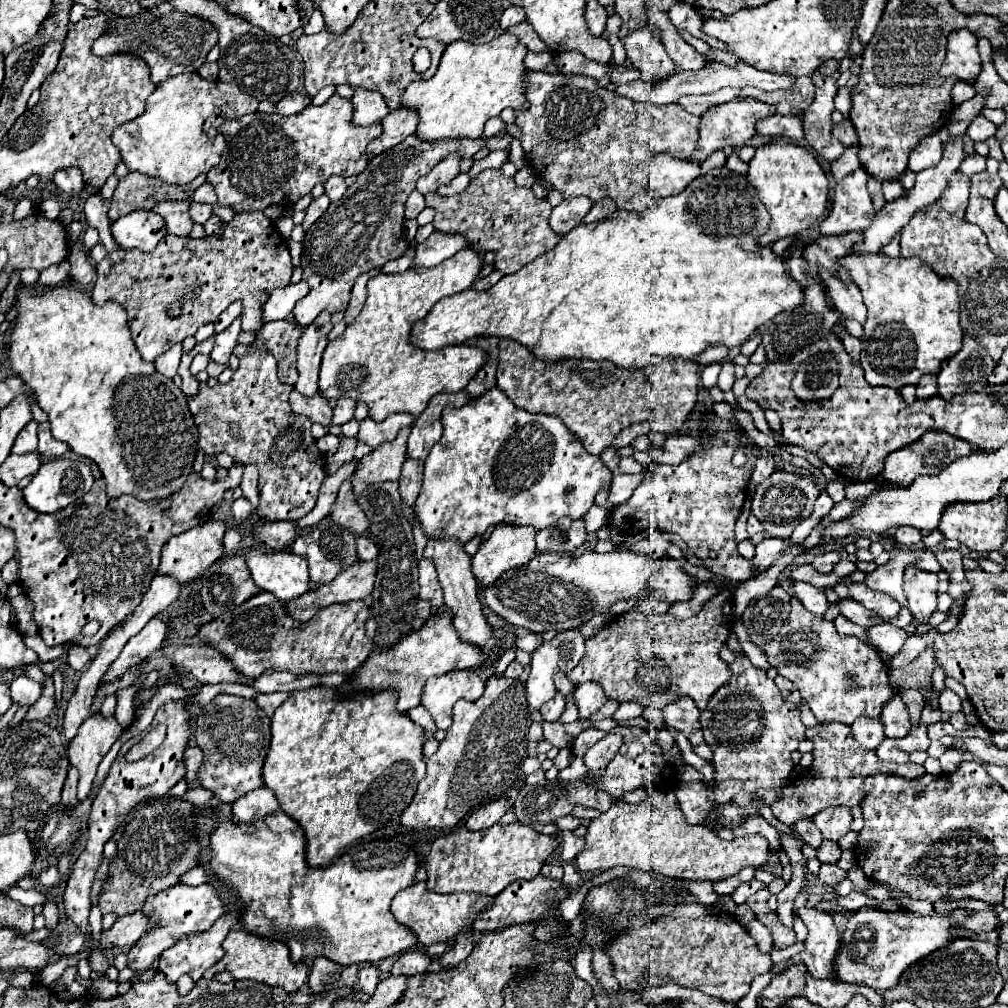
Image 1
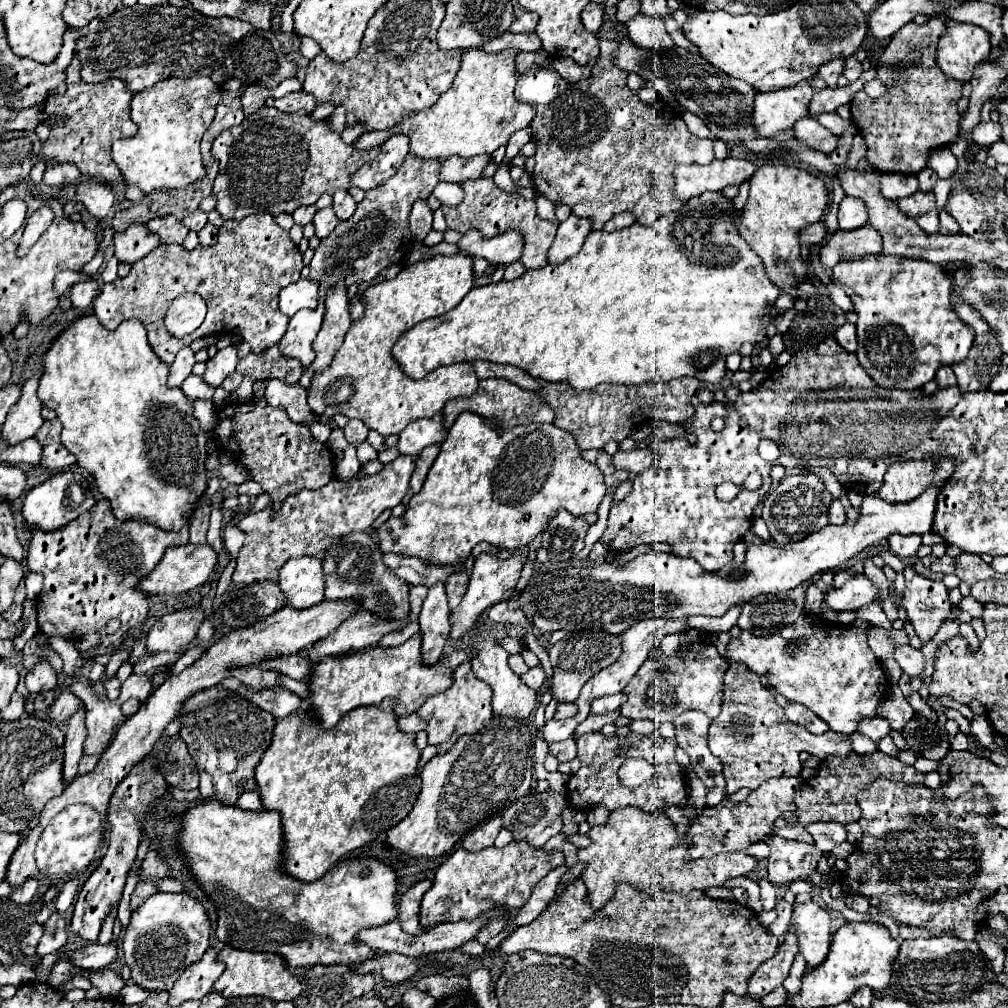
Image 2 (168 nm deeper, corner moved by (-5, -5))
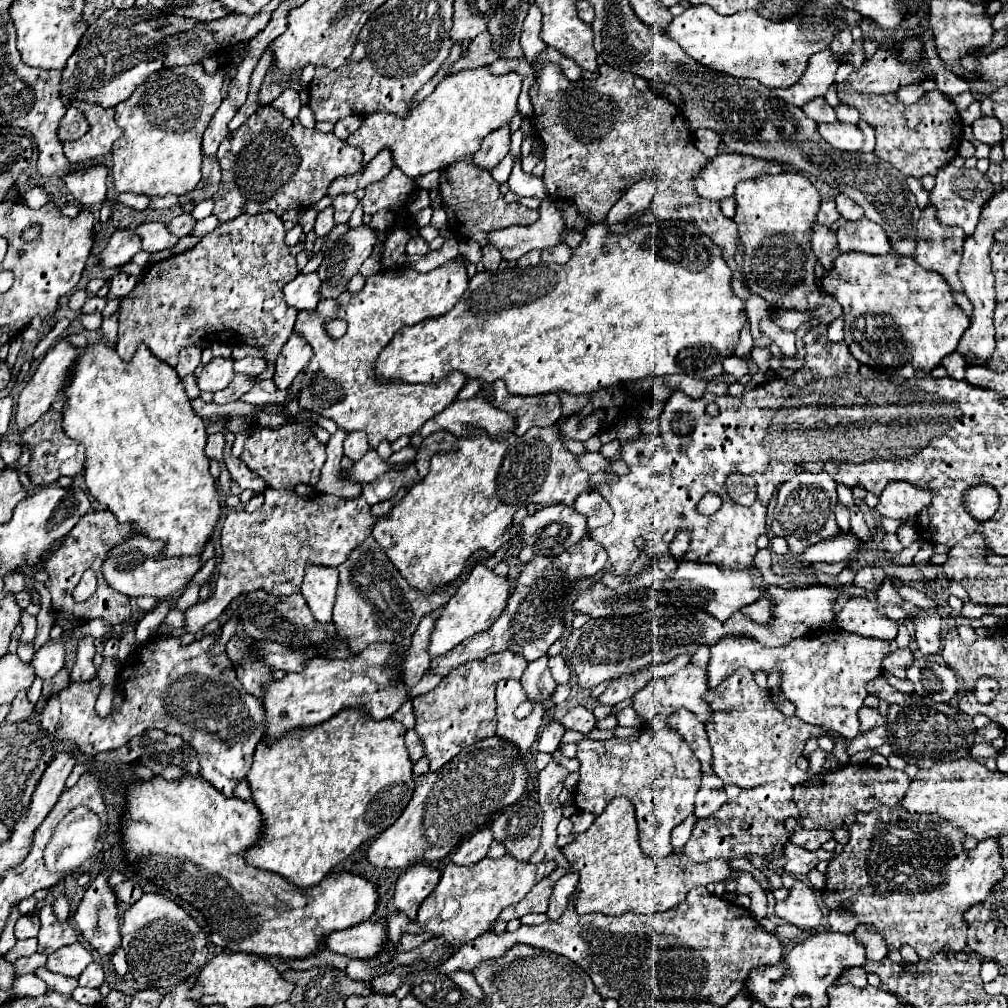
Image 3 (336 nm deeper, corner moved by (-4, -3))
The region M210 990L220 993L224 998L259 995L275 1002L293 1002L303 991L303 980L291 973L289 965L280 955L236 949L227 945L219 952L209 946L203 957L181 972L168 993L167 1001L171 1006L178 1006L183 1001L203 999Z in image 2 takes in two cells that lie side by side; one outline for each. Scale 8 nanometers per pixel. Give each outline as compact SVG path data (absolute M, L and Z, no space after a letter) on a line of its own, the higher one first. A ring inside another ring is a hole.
M225 945L217 953L219 962L225 964L224 972L215 981L213 990L224 998L259 995L269 997L275 1002L291 1001L303 991L303 980L291 973L289 965L282 956L271 952L257 952L236 949Z
M209 946L203 957L189 964L181 972L168 993L168 1004L178 1006L183 1001L200 1000L213 990L215 981L225 968L225 964L218 961L217 953L217 949Z

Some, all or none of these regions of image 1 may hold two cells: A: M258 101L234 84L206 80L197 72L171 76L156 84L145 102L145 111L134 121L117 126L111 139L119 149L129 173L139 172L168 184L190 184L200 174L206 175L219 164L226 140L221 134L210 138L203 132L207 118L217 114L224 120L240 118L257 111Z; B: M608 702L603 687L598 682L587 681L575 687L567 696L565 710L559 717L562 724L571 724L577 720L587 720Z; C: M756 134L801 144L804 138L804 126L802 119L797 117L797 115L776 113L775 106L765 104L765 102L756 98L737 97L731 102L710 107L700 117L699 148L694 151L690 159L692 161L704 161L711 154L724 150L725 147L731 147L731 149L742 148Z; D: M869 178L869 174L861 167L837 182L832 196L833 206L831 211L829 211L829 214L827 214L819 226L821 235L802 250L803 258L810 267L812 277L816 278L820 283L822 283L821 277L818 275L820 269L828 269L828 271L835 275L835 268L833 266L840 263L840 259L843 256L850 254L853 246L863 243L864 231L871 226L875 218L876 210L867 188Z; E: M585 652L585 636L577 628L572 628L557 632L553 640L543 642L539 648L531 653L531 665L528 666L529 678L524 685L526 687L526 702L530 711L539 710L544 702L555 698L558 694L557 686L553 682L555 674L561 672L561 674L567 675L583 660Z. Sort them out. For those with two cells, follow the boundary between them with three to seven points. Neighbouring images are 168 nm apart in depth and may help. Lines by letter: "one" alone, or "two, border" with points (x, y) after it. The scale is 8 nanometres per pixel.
A: one
B: two, border (573, 692), (573, 699), (580, 719)
C: two, border (775, 113), (760, 118), (755, 123), (758, 133)
D: two, border (864, 230), (853, 230), (833, 236), (821, 235)
E: one

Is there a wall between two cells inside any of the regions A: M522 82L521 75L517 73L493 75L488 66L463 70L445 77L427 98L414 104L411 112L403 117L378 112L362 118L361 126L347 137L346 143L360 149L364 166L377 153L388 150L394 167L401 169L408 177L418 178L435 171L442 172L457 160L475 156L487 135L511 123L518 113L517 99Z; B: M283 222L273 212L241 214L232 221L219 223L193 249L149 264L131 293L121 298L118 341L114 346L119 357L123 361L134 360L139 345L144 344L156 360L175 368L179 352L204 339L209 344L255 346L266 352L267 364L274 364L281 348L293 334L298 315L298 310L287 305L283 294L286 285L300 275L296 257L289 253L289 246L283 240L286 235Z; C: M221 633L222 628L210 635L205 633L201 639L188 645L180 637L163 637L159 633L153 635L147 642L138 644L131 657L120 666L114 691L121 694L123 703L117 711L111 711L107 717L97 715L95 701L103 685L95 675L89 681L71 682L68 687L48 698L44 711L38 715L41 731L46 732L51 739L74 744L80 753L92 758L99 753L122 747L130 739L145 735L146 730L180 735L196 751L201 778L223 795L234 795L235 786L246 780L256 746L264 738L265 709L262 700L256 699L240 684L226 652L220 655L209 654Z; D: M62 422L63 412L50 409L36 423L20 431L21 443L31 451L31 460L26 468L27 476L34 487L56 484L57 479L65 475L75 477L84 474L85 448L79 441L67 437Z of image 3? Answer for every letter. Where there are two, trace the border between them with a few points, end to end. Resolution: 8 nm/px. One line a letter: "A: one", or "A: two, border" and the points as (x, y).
A: one
B: one
C: one
D: one

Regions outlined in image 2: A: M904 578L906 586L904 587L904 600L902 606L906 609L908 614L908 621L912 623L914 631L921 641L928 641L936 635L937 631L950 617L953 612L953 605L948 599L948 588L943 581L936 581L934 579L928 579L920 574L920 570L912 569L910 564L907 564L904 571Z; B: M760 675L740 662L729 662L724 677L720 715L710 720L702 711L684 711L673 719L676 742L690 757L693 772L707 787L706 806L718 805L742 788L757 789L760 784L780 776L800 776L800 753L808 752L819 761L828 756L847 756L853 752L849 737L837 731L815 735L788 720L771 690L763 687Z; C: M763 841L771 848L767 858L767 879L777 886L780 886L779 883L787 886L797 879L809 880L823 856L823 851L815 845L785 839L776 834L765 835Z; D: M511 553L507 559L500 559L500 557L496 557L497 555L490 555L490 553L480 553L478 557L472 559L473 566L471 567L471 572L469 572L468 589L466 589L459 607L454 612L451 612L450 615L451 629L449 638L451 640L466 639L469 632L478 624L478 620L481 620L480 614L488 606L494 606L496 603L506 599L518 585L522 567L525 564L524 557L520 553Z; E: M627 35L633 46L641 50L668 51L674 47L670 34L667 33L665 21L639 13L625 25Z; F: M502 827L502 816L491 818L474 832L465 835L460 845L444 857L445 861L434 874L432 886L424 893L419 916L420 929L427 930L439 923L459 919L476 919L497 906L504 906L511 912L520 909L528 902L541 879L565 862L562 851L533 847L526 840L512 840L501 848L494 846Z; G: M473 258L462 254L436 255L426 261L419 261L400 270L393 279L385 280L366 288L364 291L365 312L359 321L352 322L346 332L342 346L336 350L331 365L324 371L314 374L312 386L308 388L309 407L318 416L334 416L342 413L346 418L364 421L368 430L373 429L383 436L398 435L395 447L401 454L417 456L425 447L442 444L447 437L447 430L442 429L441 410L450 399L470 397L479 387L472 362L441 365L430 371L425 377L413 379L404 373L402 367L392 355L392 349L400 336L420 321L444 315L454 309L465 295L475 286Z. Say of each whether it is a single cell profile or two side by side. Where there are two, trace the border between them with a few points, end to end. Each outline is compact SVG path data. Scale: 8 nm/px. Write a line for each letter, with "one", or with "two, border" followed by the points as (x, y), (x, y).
A: one
B: two, border (711, 720), (706, 739), (709, 750), (721, 762), (725, 782), (724, 794), (726, 796)
C: one
D: one
E: one
F: two, border (459, 845), (472, 851), (490, 845), (493, 846)
G: two, border (440, 412), (438, 411), (429, 417), (415, 418), (398, 435)

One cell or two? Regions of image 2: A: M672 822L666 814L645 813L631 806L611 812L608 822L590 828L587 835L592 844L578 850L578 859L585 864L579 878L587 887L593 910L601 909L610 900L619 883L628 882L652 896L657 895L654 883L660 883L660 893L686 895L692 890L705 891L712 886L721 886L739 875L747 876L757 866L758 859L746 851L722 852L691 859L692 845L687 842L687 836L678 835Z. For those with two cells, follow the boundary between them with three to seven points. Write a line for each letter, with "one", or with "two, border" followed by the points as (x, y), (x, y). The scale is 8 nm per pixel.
A: one

